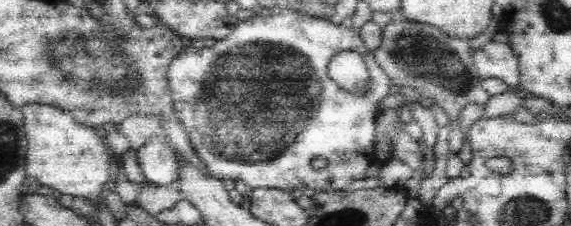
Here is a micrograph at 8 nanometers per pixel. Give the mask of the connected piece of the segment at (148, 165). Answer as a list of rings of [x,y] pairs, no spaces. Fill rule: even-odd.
[[[153,135],[137,149],[136,161],[145,183],[170,186],[178,180],[178,158],[172,145],[164,142],[164,135]]]

